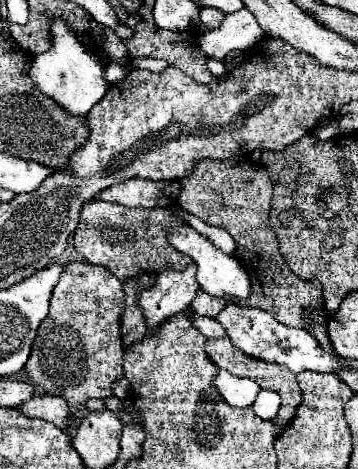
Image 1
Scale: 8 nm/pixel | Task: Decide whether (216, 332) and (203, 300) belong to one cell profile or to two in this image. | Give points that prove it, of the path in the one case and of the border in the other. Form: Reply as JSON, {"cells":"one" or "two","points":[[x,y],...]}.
{"cells":"two","points":[[189,311],[195,312],[200,316],[215,318]]}

